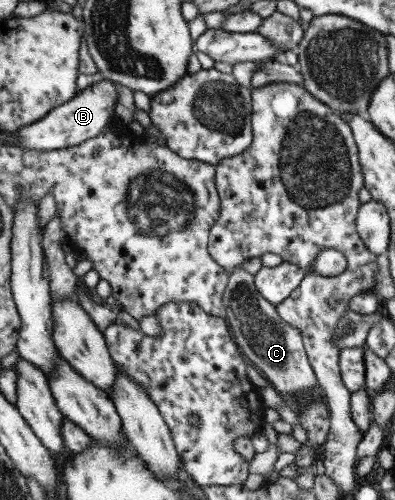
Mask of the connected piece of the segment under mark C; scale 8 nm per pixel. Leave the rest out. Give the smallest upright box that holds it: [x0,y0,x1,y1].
[221,268,317,399]

